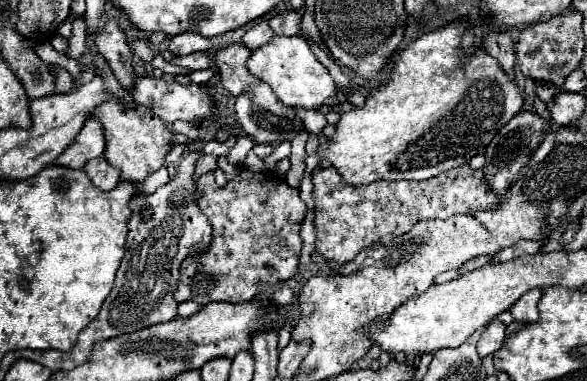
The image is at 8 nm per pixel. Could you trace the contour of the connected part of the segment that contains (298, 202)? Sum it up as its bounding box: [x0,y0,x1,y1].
[174,157,306,305]

